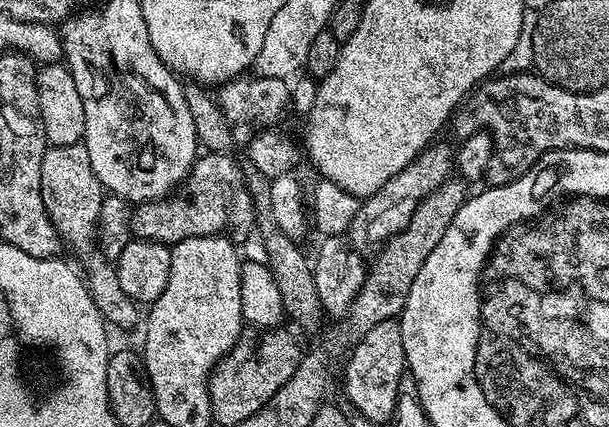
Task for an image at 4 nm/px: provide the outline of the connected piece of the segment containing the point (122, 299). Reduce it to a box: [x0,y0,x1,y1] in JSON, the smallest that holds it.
[41,142,138,329]

